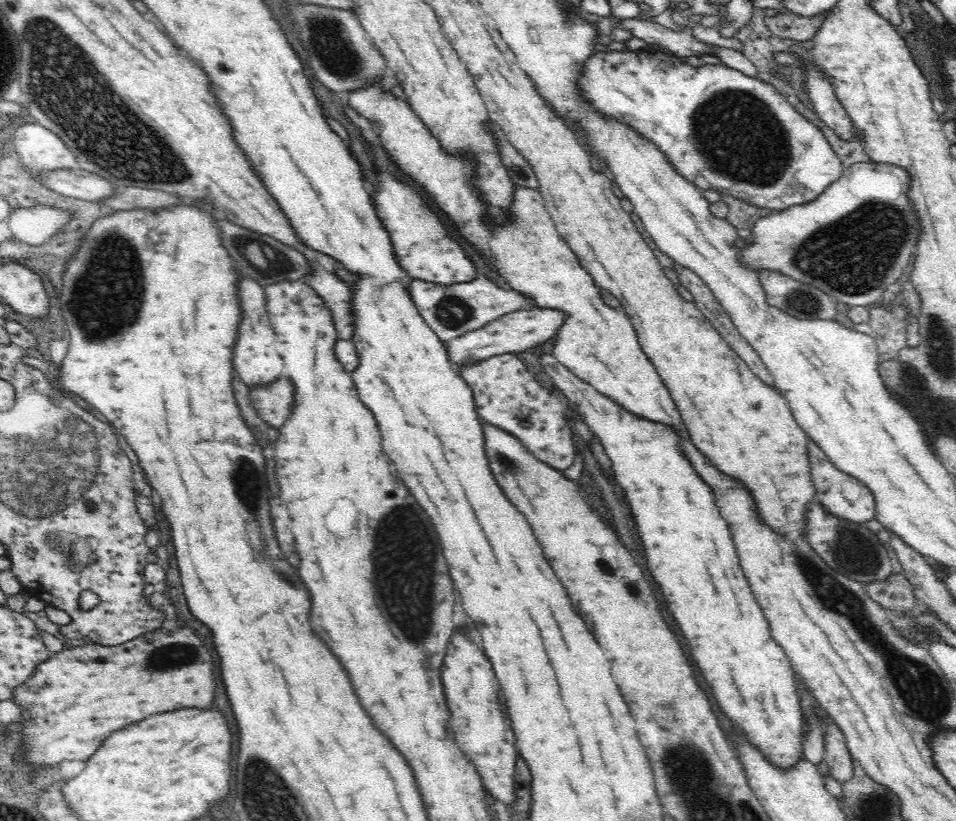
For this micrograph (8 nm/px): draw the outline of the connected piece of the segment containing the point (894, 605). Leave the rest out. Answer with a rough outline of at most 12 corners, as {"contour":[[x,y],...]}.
{"contour":[[900,573],[860,584],[878,604],[915,609],[912,583]]}

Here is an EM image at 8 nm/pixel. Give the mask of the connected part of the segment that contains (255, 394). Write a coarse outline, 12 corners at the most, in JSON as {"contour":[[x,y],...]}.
{"contour":[[293,382],[248,390],[258,416],[279,428],[290,416]]}

